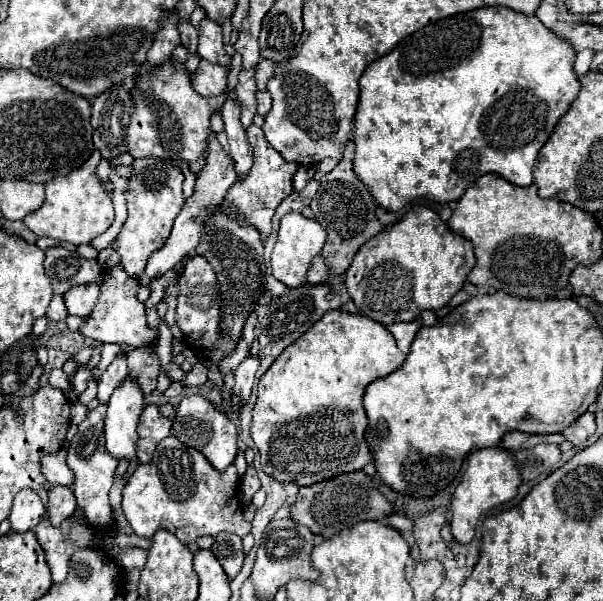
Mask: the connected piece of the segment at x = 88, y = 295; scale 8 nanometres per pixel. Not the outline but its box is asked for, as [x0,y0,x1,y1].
[63,284,99,316]

